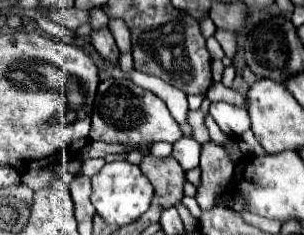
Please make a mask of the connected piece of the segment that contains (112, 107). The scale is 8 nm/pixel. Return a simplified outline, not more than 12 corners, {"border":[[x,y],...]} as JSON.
{"border":[[101,81],[91,139],[175,143],[165,101],[131,81]]}

